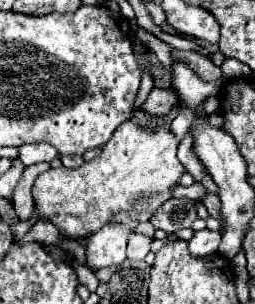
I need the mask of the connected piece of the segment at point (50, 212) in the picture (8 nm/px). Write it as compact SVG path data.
M134 118L126 120L124 124L118 126L110 142L102 148L102 152L94 160L84 162L80 168L66 168L66 166L50 168L36 178L32 196L40 212L40 218L54 222L64 236L76 240L90 236L108 222L122 222L134 230L140 222L146 222L152 216L152 212L156 212L164 202L172 198L174 186L178 186L178 180L186 174L186 168L176 158L176 148L178 140L170 126L144 128Z

